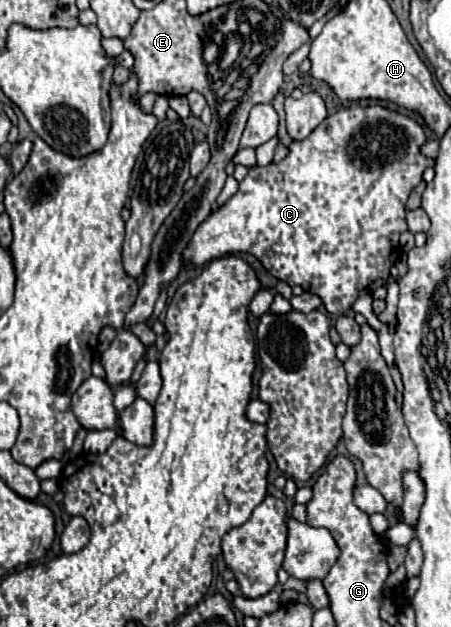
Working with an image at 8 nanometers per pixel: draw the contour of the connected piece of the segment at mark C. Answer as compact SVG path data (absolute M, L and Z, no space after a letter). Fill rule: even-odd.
M352 106L352 108L338 110L334 116L328 116L326 120L322 120L322 124L318 124L306 140L292 142L290 148L288 148L290 150L288 156L280 164L268 164L264 168L254 166L254 168L248 170L246 178L240 182L238 194L234 194L222 208L218 208L216 212L212 212L208 216L208 220L204 220L198 226L192 242L188 244L188 250L184 250L184 262L186 262L186 266L202 266L202 264L210 262L212 258L220 258L220 256L224 256L228 252L250 252L278 280L284 280L290 286L296 286L298 284L306 292L312 292L312 294L320 296L322 302L324 302L324 306L326 306L326 310L330 314L338 314L338 316L344 314L346 310L352 308L352 304L356 302L356 298L360 294L370 294L374 290L376 280L378 280L378 286L384 286L384 282L390 276L392 264L398 260L398 250L400 250L398 238L406 230L404 204L408 200L408 194L416 188L416 184L422 182L422 172L426 170L426 166L434 166L434 160L428 160L428 158L424 158L420 154L420 146L424 142L426 142L424 130L422 130L422 126L416 120L412 120L408 116L402 116L398 112L392 112L388 108L382 108L382 106L368 106L368 108Z

